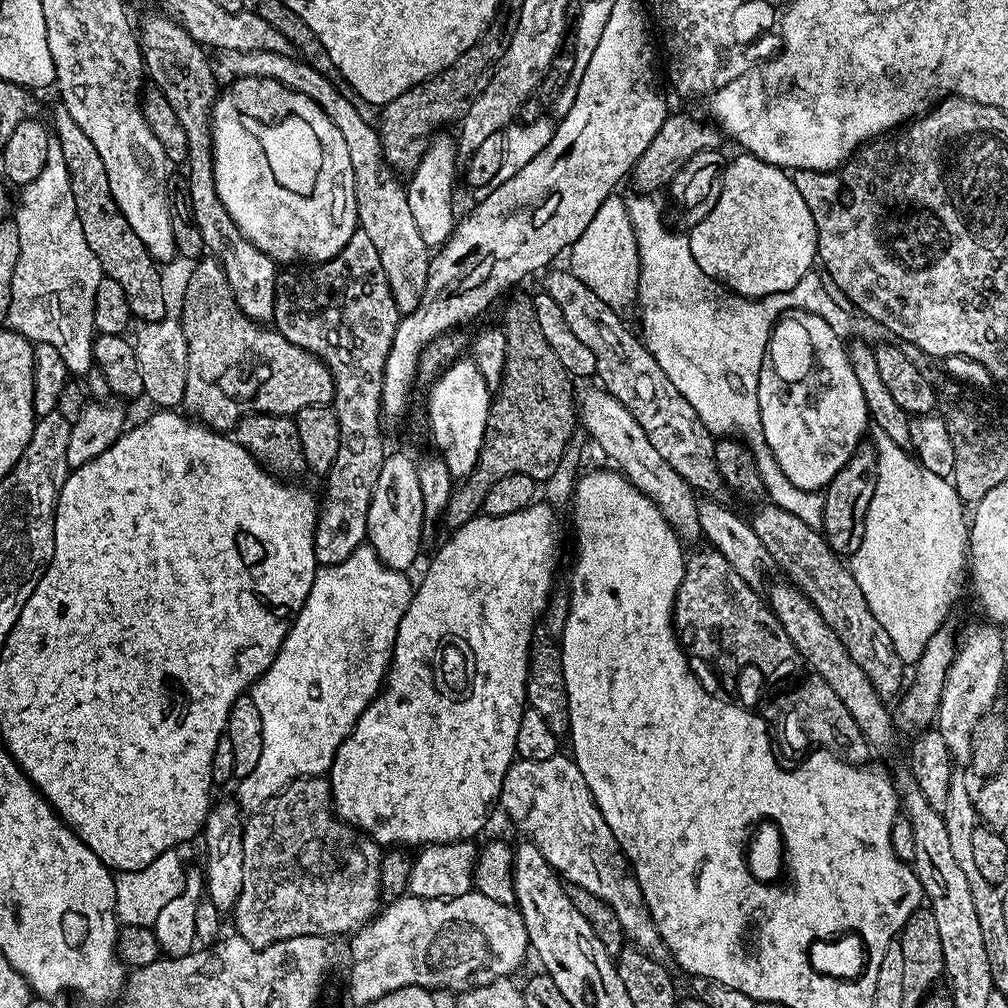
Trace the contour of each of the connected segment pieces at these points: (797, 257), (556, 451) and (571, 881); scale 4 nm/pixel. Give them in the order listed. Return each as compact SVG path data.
M739 155L727 161L714 210L710 210L710 214L706 214L706 218L687 233L690 254L694 254L694 262L698 262L704 274L729 293L759 298L788 292L803 276L813 271L812 263L815 265L818 260L816 227L810 206L806 206L806 198L798 194L795 179L785 169L775 168L756 156Z
M516 296L505 306L502 331L506 338L504 381L500 383L499 388L495 389L492 397L476 471L464 477L462 483L453 487L450 494L449 504L445 508L442 519L443 527L448 527L448 530L458 529L478 515L489 486L498 482L498 478L506 478L515 472L526 474L538 482L550 478L562 458L563 450L570 442L572 433L578 428L578 408L574 403L574 396L572 400L573 381L568 371L562 366L562 362L558 362L558 354L550 350L550 344L543 337L542 330L538 326L538 318L532 309L531 299L523 300L522 297Z
M557 754L542 762L521 759L513 762L502 782L499 807L504 807L505 814L528 835L525 837L530 843L542 850L546 862L569 885L590 890L590 894L607 902L622 925L625 939L633 947L663 961L667 948L649 914L632 866L621 852L610 826L606 826L606 818L598 810L594 794L586 786L586 778L582 778L582 770L578 770L575 760L564 756Z

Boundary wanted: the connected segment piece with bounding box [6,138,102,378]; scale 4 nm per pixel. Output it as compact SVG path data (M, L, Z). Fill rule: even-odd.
M55 138L50 139L50 150L46 150L46 166L42 166L42 174L38 174L34 182L23 185L19 192L20 209L17 212L15 209L14 219L22 251L18 253L18 266L14 270L7 327L36 344L54 346L54 350L62 354L62 362L66 362L73 377L87 377L94 366L94 294L98 294L98 282L102 273L98 258L94 258L90 246L86 246L86 234L82 234L82 222L78 222L78 206L74 206L74 190L66 170L66 158L62 158L62 146Z

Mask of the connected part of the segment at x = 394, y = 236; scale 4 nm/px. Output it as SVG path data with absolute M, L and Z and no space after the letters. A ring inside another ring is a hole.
M242 52L233 60L236 60L232 68L237 77L263 76L265 80L276 80L296 92L306 94L318 107L324 109L330 122L334 122L334 126L342 130L342 138L346 138L346 150L350 150L350 164L354 166L356 219L359 231L370 234L370 242L374 242L375 248L378 249L382 258L382 270L386 274L386 282L390 286L396 309L402 314L412 312L418 306L418 302L422 302L422 294L426 290L430 249L426 242L422 242L422 234L418 234L414 214L410 214L405 185L384 161L384 151L377 129L365 122L362 114L358 114L358 110L352 104L351 95L343 96L340 93L341 89L334 82L330 82L330 78L318 74L318 70L314 70L312 65L304 63L295 55Z

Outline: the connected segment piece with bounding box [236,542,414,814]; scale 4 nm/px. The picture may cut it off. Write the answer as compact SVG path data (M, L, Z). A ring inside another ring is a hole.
M367 542L356 548L354 554L350 554L350 558L346 558L341 564L317 567L316 577L310 586L308 597L304 599L304 605L299 612L295 613L294 619L289 623L288 633L272 665L261 674L260 679L250 689L254 706L258 706L258 714L262 717L262 754L258 754L256 768L250 770L250 774L239 777L237 783L240 785L236 788L236 796L240 799L239 807L241 809L244 807L245 813L251 814L258 811L271 796L277 796L292 781L310 776L323 777L331 769L332 759L338 746L342 746L342 742L352 732L352 727L356 725L356 719L362 714L362 710L366 710L368 703L374 699L385 683L392 662L392 647L396 641L398 626L402 622L402 614L406 614L414 591L413 581L408 581L408 578L405 573L396 572L393 568L388 568L385 564L380 563L379 558L376 557L376 551Z

